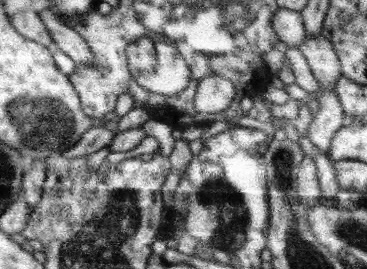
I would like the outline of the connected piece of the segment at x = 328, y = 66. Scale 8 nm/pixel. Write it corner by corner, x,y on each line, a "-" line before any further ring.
322,34
305,38
298,50
305,56
321,91
333,88
342,74
338,55
330,40
326,40

